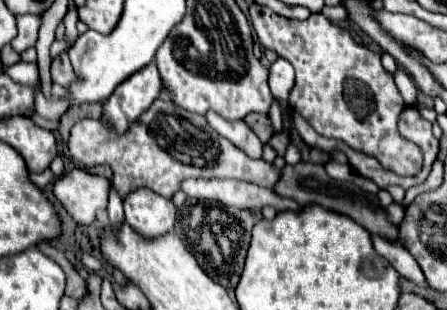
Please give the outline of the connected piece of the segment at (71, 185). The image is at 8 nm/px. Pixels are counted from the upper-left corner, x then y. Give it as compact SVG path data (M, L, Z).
M79 167L59 177L53 185L55 197L73 215L77 223L89 225L95 221L97 211L107 207L111 181L99 175L91 175Z

